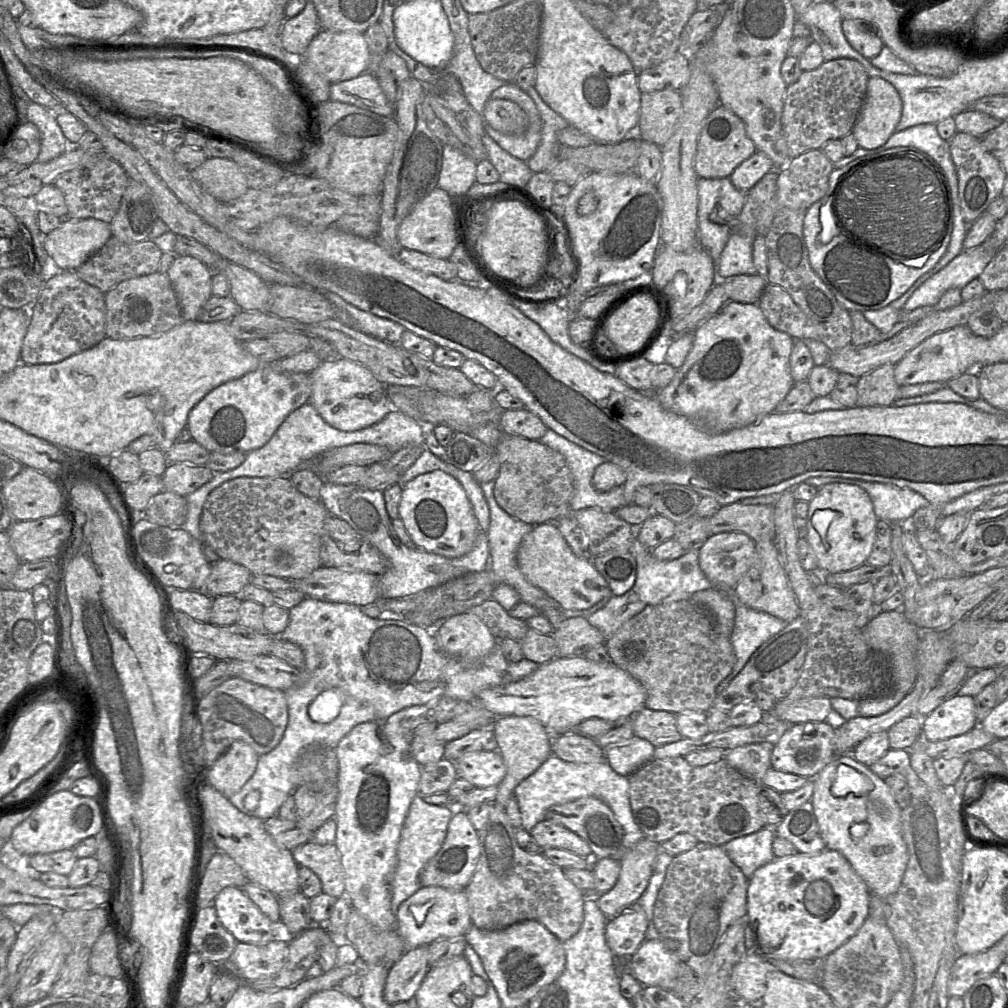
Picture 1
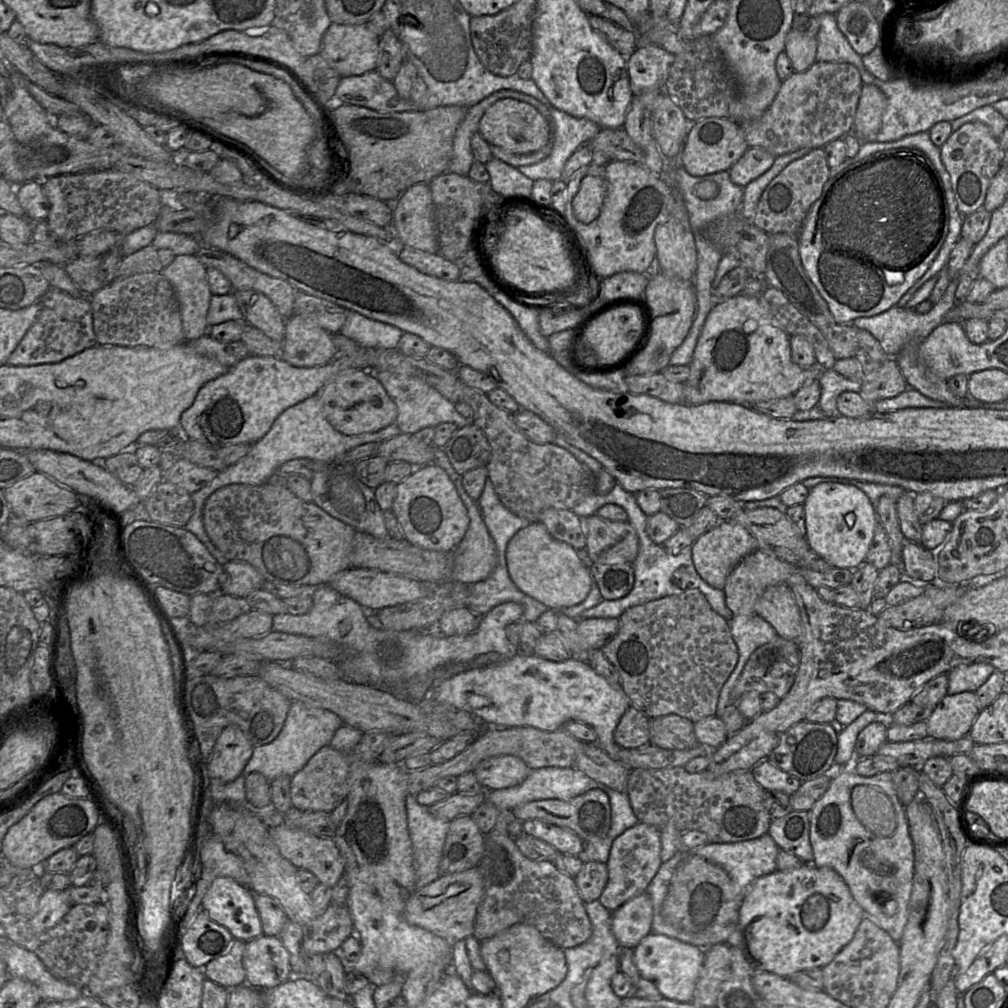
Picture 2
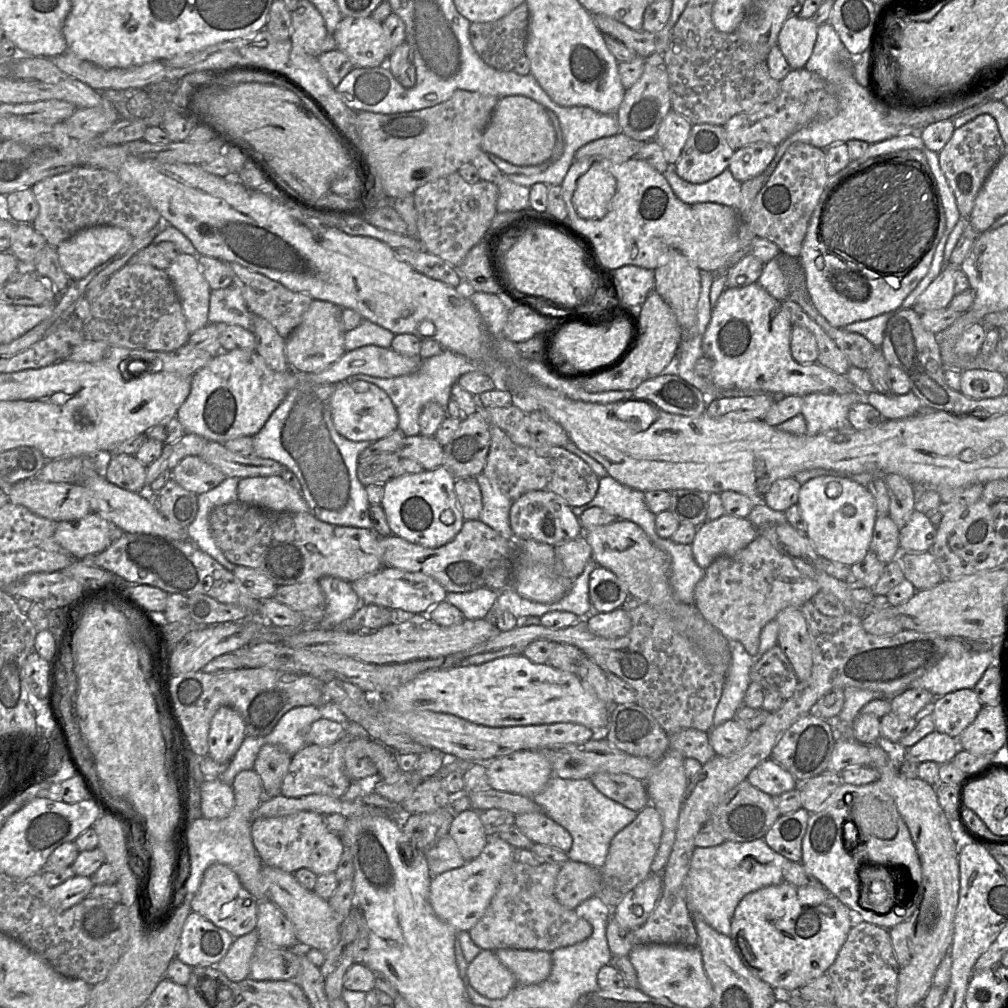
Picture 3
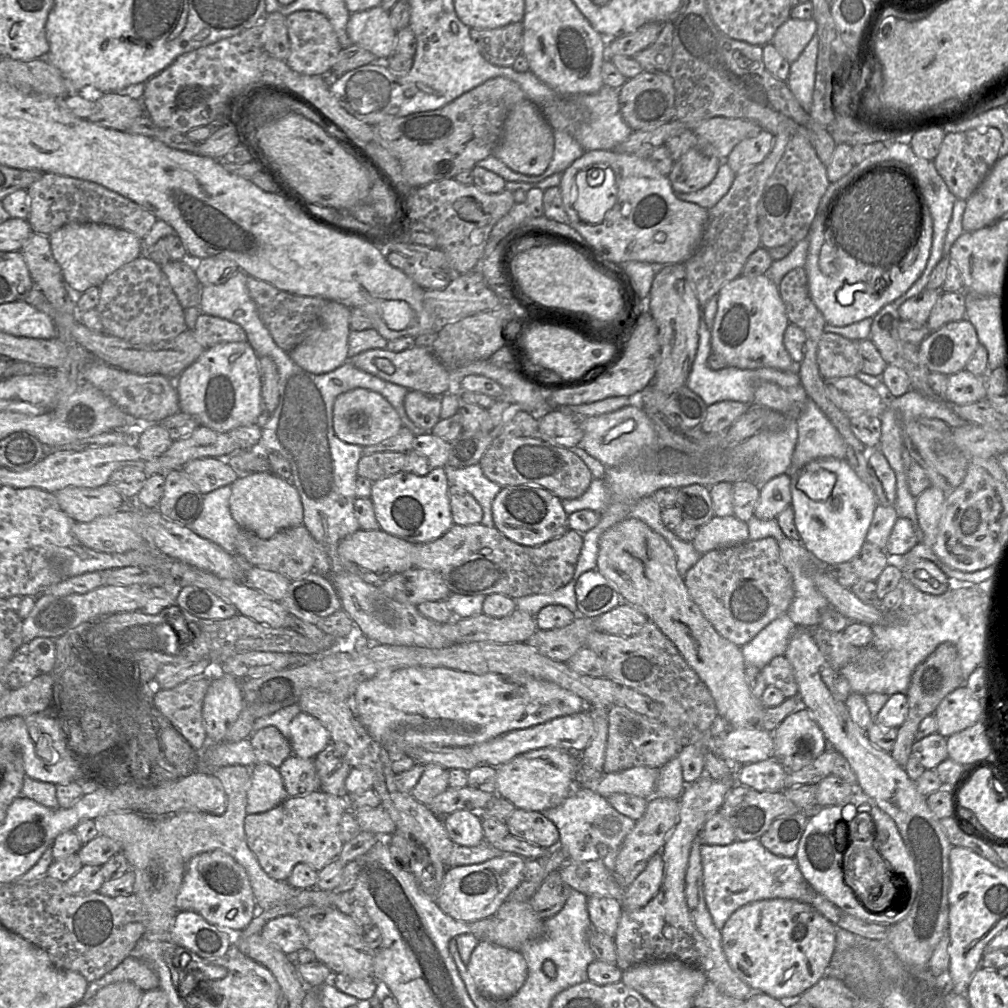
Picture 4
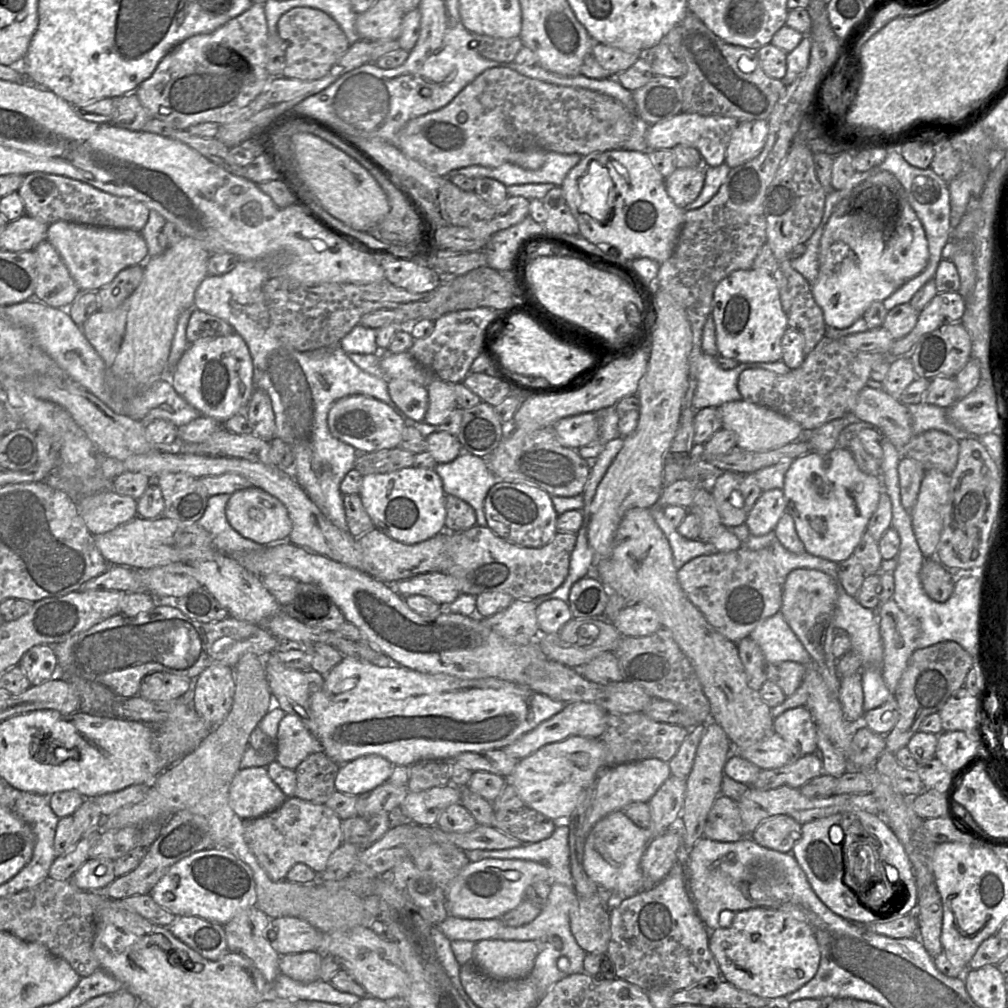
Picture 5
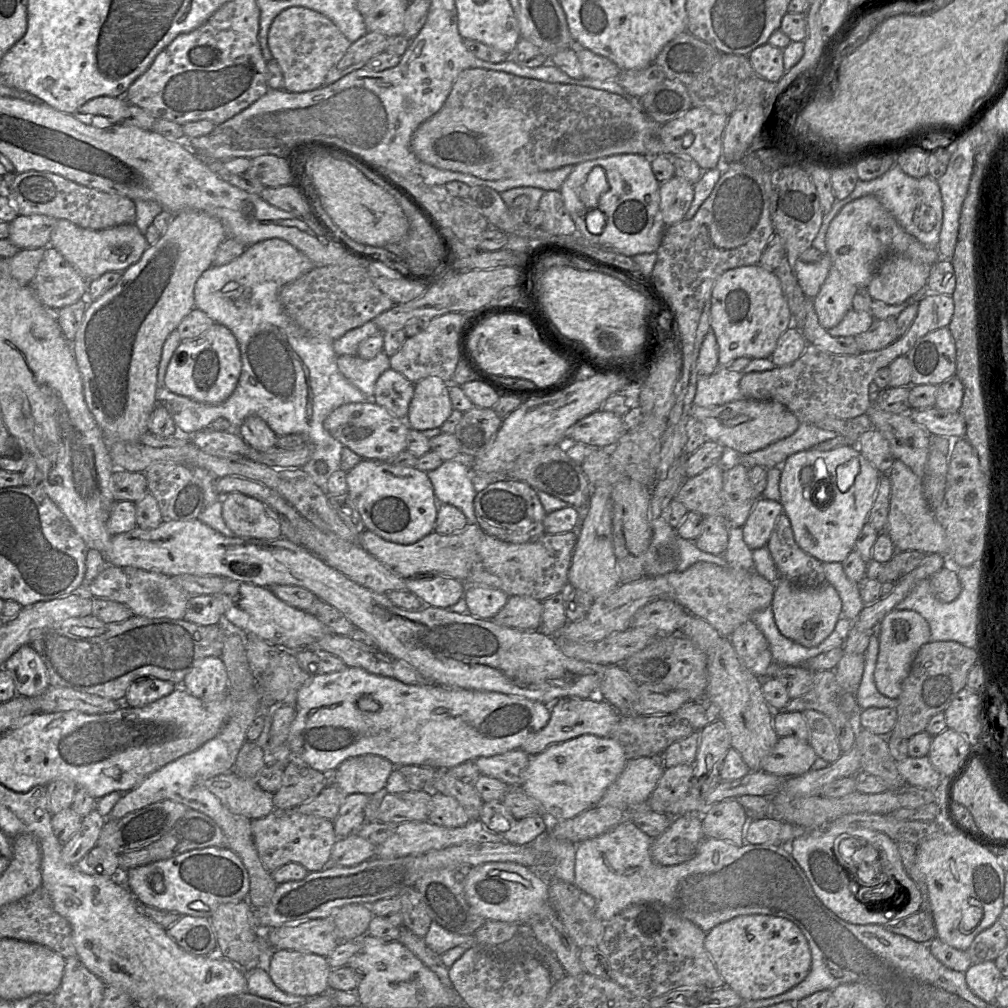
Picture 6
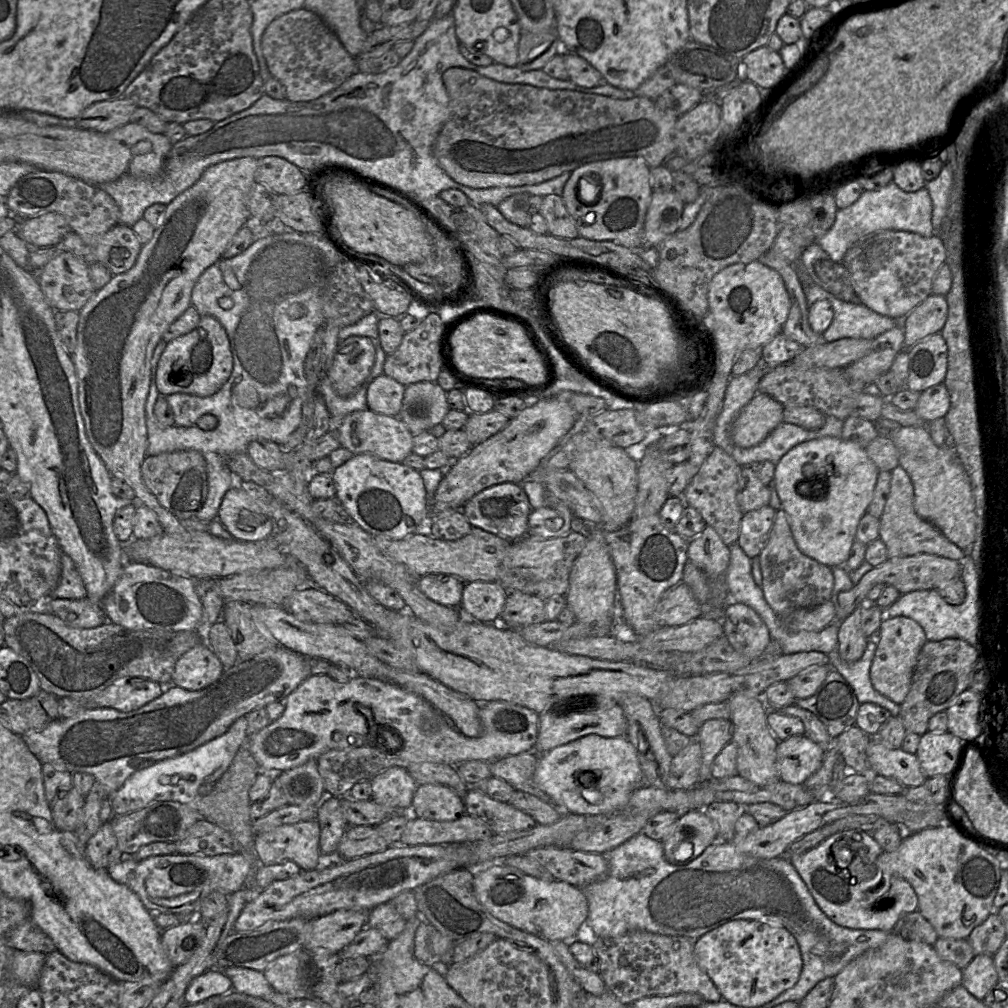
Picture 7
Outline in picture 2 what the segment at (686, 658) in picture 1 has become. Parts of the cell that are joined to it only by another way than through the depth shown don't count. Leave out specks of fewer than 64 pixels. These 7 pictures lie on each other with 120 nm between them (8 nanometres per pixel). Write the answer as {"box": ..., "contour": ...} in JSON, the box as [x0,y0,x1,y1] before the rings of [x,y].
{"box":[601,588,738,723],"contour":[[[697,588],[628,608],[619,617],[617,635],[601,651],[617,669],[622,679],[622,689],[631,705],[648,718],[675,714],[693,723],[716,716],[721,689],[738,661],[738,649],[729,621],[712,609],[705,595]]]}

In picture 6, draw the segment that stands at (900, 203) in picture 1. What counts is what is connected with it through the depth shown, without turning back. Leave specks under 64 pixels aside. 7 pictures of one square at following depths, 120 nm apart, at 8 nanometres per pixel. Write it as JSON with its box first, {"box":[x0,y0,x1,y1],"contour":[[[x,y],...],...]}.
{"box":[813,195,940,330],"contour":[[[874,195],[860,197],[845,205],[830,223],[825,243],[831,268],[813,298],[813,305],[820,325],[826,330],[838,325],[852,309],[857,290],[867,288],[879,264],[888,255],[903,255],[933,265],[940,260],[936,248],[926,247],[915,236],[907,233]]]}

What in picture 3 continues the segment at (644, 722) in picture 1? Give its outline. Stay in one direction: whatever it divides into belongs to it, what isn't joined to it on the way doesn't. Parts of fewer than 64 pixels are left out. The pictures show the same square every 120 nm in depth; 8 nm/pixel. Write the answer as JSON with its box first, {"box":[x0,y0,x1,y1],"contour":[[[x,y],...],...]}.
{"box":[669,729,717,765],"contour":[[[684,729],[669,735],[669,750],[676,750],[685,758],[694,758],[702,765],[717,755],[708,733],[697,729]]]}

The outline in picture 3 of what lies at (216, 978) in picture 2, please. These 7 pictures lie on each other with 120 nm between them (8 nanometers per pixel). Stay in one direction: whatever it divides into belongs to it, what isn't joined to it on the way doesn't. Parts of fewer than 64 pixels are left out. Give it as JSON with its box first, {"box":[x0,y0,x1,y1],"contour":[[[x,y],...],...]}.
{"box":[215,930,258,981],"contour":[[[253,930],[234,938],[226,955],[215,966],[229,980],[242,981],[250,976],[250,963],[258,944],[258,934]]]}

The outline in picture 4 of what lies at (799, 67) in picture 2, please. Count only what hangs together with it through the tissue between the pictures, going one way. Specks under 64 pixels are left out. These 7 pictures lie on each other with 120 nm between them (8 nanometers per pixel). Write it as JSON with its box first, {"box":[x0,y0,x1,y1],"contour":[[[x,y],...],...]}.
{"box":[770,18,815,64],"contour":[[[788,18],[775,32],[770,44],[791,64],[796,61],[815,35],[814,19]]]}

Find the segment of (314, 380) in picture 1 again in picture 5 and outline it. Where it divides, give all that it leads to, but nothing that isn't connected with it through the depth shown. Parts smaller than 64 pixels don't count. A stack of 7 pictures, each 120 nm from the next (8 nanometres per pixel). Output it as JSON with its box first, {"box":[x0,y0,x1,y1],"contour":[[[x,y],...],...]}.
{"box":[328,394,405,453],"contour":[[[356,394],[337,400],[328,413],[328,427],[339,440],[367,453],[398,447],[405,421],[385,402],[371,396]]]}

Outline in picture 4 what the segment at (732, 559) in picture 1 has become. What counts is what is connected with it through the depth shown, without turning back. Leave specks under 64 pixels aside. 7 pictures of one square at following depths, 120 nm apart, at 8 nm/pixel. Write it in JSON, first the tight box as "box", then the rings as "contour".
{"box":[693,515,749,554],"contour":[[[734,515],[713,516],[707,523],[698,526],[693,541],[701,554],[719,547],[741,544],[749,540],[748,524]]]}

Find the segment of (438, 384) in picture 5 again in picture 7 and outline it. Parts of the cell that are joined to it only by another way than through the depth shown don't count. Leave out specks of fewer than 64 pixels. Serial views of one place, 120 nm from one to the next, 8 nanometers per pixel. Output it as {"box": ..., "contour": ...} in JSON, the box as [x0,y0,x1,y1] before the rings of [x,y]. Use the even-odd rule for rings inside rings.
{"box":[398,381,449,436],"contour":[[[421,381],[406,386],[398,417],[414,436],[441,424],[449,410],[447,392],[437,382]],[[414,406],[425,406],[426,415],[413,413]]]}

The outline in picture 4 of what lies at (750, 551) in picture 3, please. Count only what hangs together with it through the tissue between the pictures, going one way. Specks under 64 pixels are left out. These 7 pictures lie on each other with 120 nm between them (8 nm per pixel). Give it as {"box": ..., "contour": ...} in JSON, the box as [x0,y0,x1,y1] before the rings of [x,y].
{"box":[683,537,794,647],"contour":[[[773,537],[748,540],[705,552],[687,570],[683,580],[692,599],[716,631],[740,647],[772,620],[786,613],[794,597],[792,576],[782,562],[780,548]]]}

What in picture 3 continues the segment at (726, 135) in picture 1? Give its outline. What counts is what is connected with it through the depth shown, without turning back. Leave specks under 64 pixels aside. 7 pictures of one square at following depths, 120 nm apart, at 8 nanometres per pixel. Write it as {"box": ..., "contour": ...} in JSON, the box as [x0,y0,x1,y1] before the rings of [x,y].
{"box":[675,124,733,183],"contour":[[[695,124],[675,163],[675,172],[686,182],[705,183],[728,168],[733,153],[723,126]]]}

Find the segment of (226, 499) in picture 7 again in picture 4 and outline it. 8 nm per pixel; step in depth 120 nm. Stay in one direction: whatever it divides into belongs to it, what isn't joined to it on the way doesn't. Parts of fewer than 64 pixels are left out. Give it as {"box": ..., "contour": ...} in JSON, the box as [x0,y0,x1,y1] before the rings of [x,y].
{"box":[229,472,303,539],"contour":[[[256,472],[240,475],[231,486],[229,499],[231,516],[240,528],[249,530],[262,539],[298,526],[303,522],[303,505],[294,485],[272,472]]]}

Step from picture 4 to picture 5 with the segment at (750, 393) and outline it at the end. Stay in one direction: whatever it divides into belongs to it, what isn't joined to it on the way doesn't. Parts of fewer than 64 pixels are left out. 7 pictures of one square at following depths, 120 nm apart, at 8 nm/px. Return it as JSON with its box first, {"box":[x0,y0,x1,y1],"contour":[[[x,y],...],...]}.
{"box":[692,351,791,411],"contour":[[[702,351],[698,365],[697,388],[692,400],[697,411],[705,407],[720,405],[741,400],[737,382],[739,375],[747,369],[765,369],[777,374],[786,374],[791,369],[782,361],[740,363],[733,369],[724,370],[719,367],[715,356]]]}

